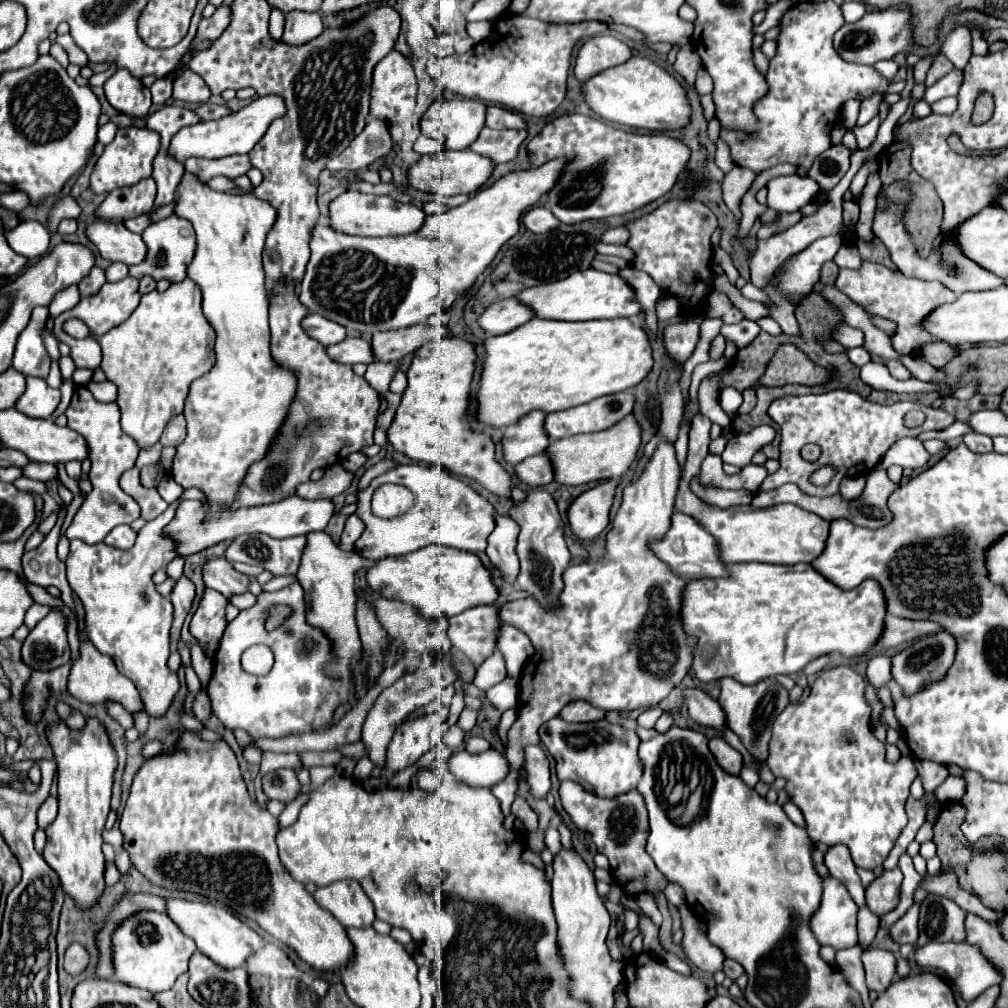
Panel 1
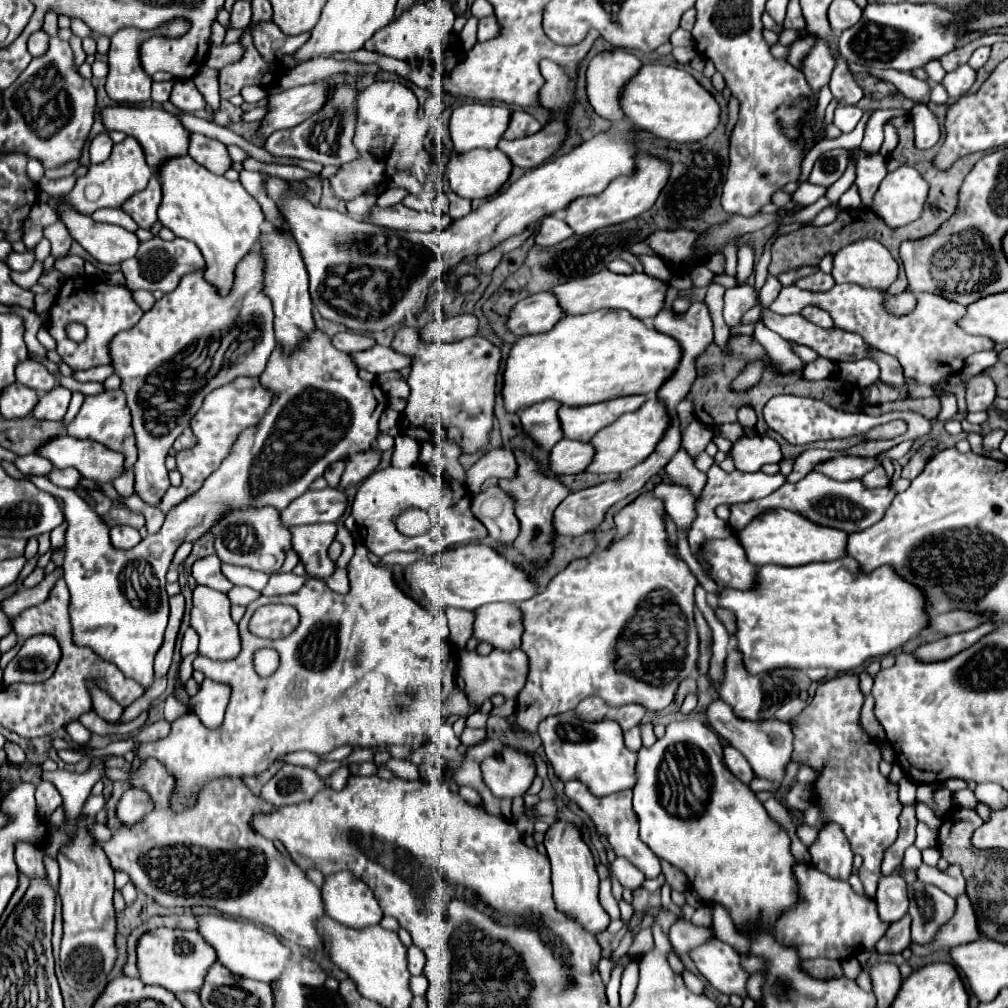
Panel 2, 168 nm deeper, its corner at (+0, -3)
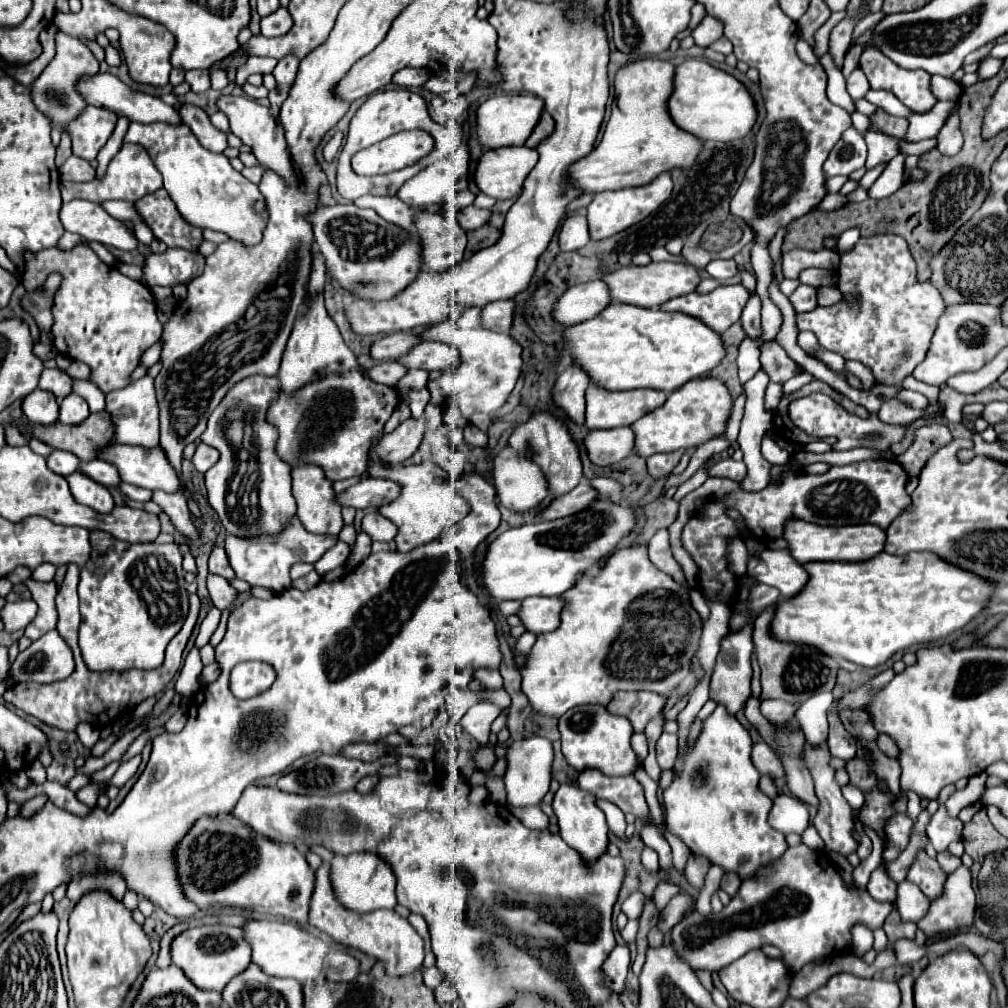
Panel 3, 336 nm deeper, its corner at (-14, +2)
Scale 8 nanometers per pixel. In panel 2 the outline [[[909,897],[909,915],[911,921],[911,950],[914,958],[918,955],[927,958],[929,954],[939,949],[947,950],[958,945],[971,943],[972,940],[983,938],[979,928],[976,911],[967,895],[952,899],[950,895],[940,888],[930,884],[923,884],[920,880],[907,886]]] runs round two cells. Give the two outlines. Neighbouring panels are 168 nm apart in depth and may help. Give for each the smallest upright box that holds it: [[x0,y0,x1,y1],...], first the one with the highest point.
[[907,880,956,946],[910,895,983,958]]

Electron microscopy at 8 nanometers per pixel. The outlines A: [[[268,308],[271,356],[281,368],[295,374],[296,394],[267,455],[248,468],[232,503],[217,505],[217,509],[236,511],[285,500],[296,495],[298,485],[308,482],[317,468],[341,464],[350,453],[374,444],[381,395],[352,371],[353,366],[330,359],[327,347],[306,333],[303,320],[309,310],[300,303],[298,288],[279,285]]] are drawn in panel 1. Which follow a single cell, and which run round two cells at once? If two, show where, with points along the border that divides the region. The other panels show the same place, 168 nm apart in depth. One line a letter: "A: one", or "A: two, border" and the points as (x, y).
A: one

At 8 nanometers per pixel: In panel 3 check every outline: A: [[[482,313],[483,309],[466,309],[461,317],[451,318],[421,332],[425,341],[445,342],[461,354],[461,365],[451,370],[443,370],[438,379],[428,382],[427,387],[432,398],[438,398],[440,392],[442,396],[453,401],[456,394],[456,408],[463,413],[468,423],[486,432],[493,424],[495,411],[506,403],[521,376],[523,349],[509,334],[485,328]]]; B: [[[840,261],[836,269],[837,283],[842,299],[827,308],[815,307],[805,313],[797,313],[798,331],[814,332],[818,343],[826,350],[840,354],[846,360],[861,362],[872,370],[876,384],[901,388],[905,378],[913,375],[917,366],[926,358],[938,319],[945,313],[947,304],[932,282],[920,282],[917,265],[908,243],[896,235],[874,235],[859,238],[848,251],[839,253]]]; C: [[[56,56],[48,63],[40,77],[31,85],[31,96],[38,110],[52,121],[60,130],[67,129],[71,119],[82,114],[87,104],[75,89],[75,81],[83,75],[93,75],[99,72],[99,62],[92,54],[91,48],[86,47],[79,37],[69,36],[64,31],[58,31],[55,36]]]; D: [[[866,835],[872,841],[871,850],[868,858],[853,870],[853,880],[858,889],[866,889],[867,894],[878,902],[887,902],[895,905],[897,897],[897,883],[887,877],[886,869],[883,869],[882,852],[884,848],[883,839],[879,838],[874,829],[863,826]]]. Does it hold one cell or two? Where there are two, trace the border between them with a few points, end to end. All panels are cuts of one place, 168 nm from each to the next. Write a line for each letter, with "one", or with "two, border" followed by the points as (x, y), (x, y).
A: one
B: one
C: one
D: two, border (883, 862), (870, 874), (865, 888)

